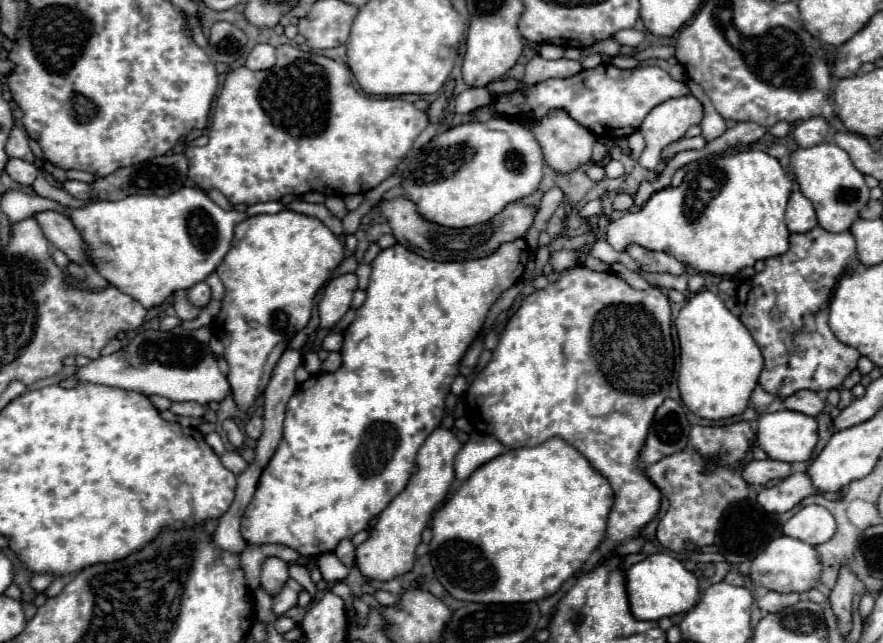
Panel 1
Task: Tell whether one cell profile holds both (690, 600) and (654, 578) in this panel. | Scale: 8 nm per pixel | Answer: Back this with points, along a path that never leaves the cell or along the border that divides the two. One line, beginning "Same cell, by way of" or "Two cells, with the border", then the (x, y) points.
Same cell, by way of (675, 600), (653, 587)

